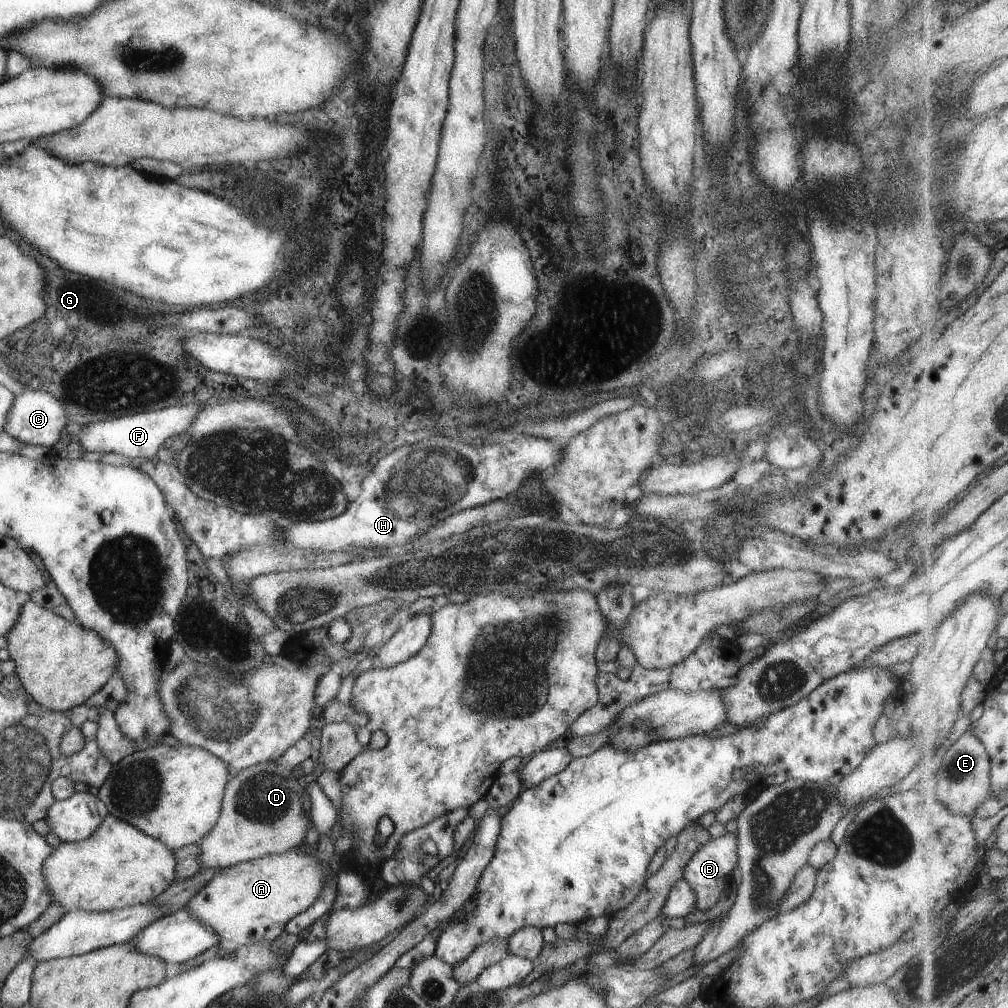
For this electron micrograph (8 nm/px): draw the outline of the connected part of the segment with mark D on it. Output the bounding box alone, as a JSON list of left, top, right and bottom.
[197,761,310,870]

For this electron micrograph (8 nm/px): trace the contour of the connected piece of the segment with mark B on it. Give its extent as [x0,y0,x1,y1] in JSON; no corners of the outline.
[683,833,738,912]

